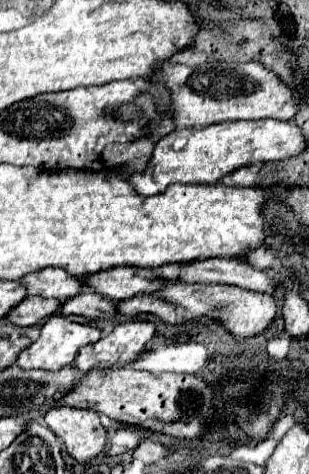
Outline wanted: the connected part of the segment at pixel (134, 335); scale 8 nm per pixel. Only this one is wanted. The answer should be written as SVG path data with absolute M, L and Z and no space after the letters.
M124 322L118 324L110 334L100 338L92 346L80 348L74 368L82 372L82 378L92 372L96 366L106 370L112 366L126 366L138 360L140 352L144 352L148 340L154 336L152 322Z

